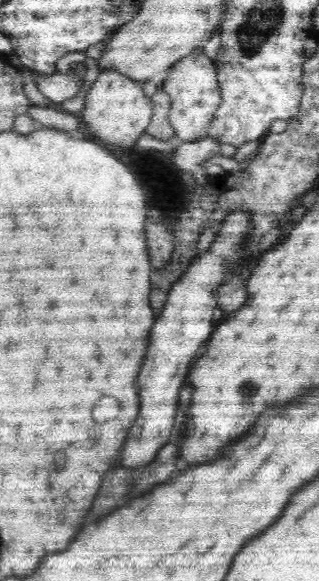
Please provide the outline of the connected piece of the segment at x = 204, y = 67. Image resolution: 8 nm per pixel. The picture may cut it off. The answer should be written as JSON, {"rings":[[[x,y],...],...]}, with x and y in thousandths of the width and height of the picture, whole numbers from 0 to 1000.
{"rings":[[[636,88],[589,93],[527,119],[508,153],[533,165],[527,208],[552,227],[552,238],[567,244],[611,244],[649,236],[696,170],[674,105]]]}

